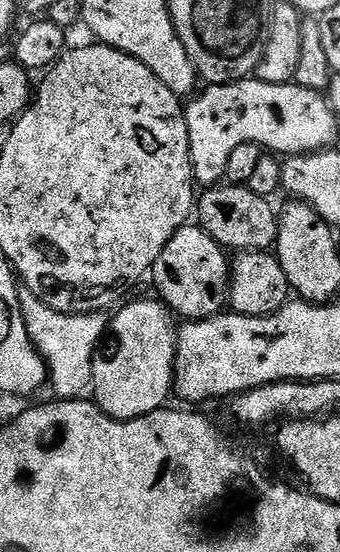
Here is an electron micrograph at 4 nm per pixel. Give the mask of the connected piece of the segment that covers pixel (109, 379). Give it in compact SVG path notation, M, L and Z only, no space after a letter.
M139 297L131 301L110 322L109 329L119 340L115 354L108 361L98 362L93 378L94 396L98 404L104 406L113 417L126 419L140 417L164 408L168 404L167 396L171 393L171 384L177 381L177 325L172 310L162 300L154 301L151 297Z

